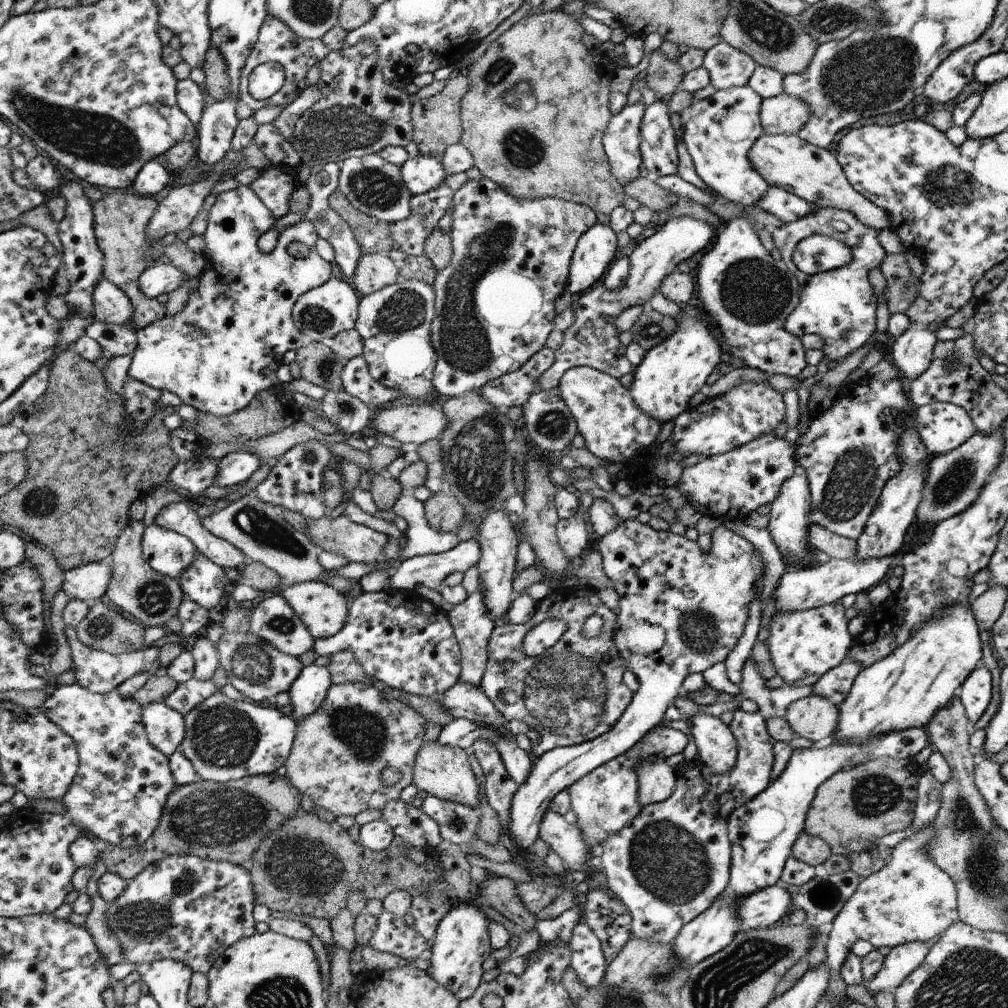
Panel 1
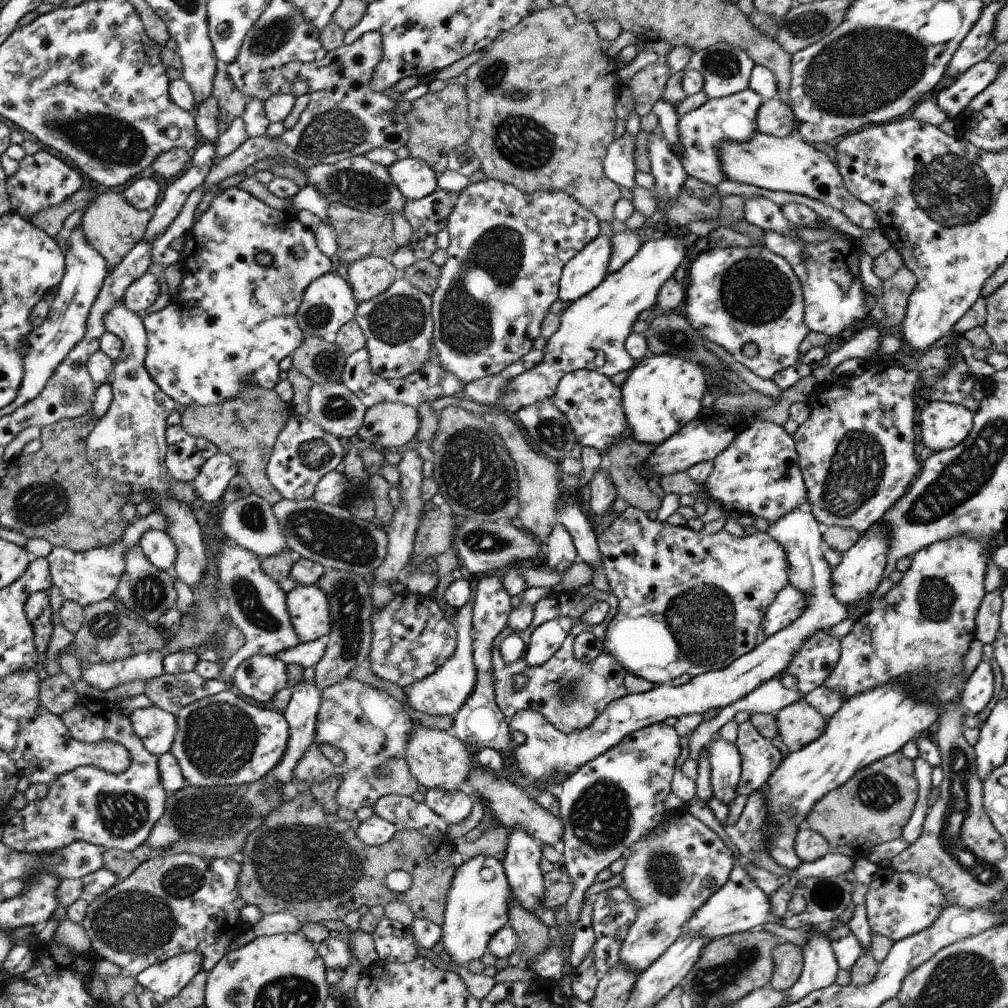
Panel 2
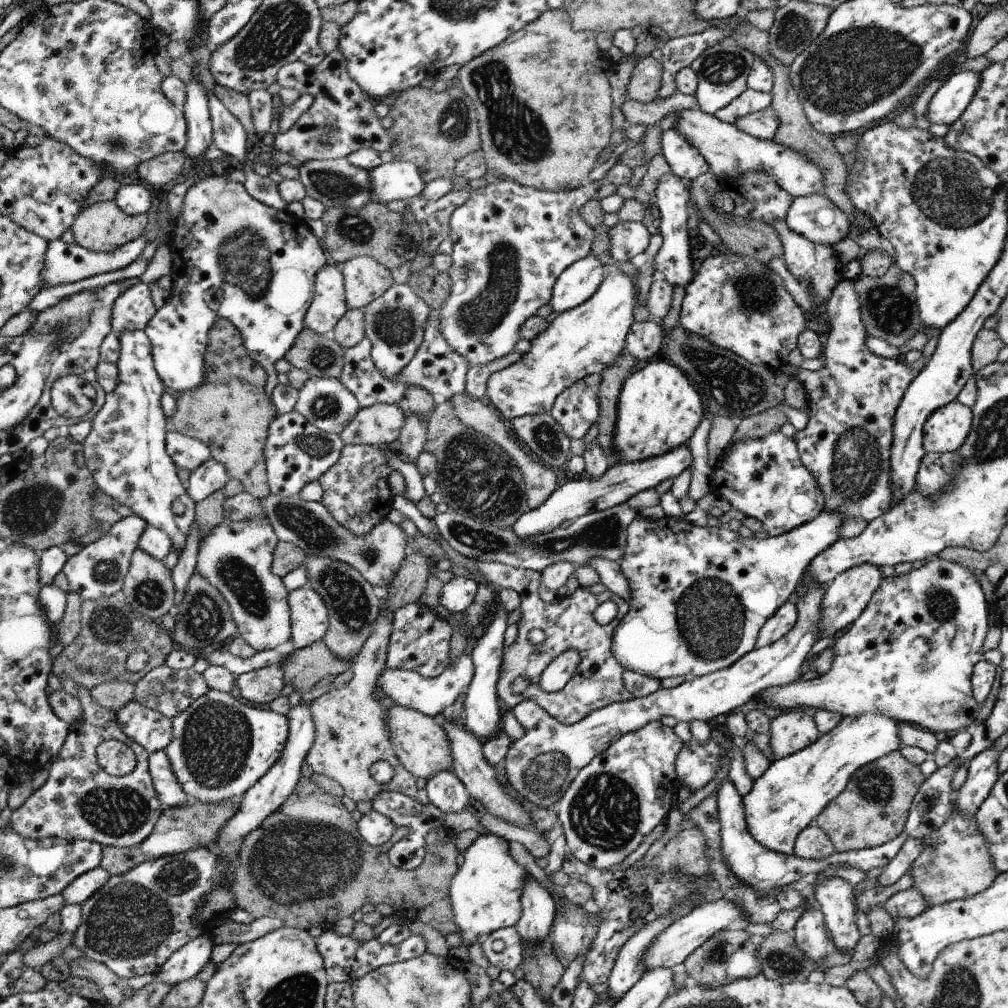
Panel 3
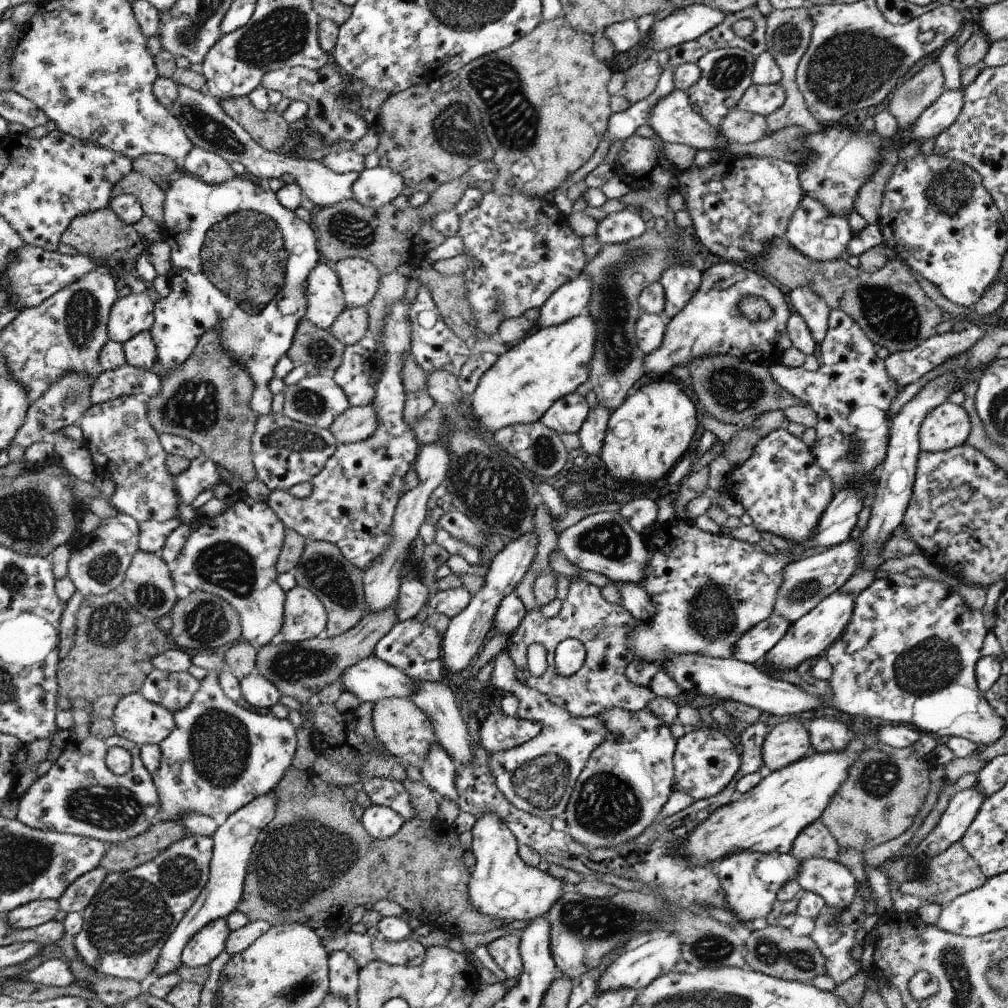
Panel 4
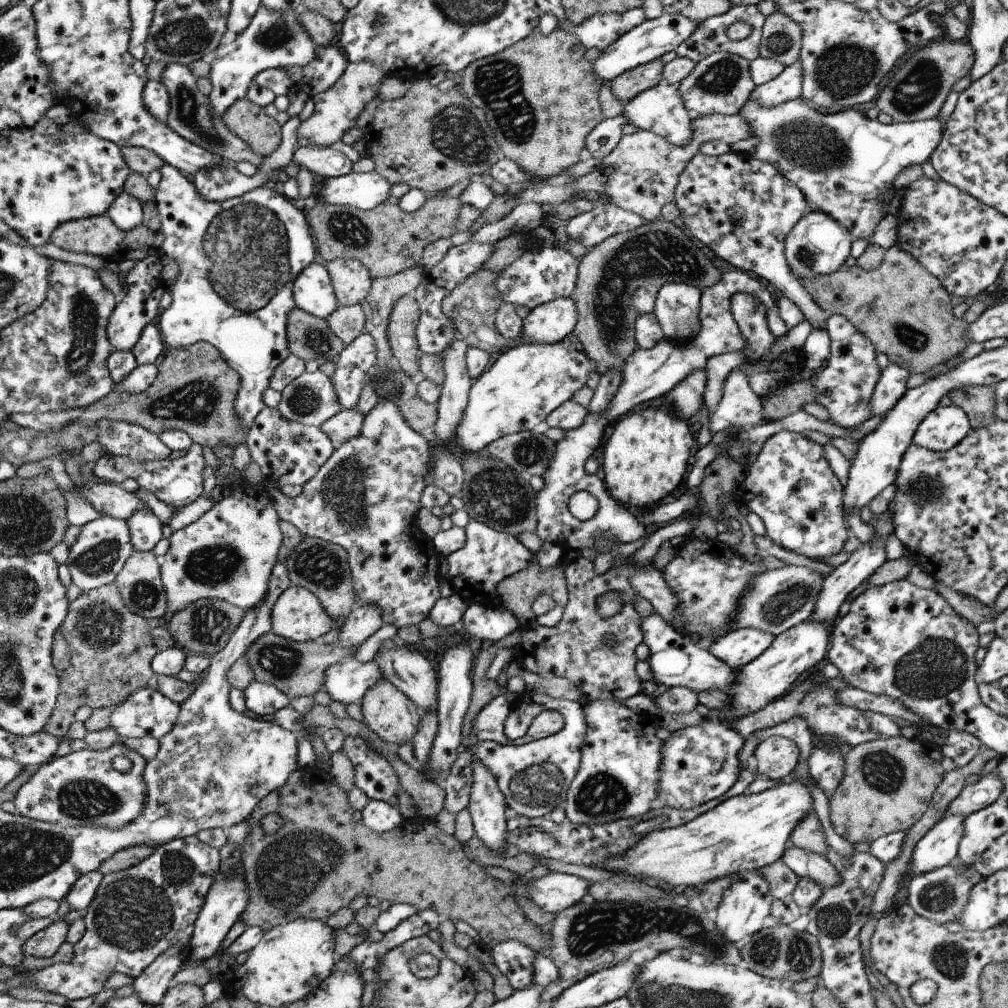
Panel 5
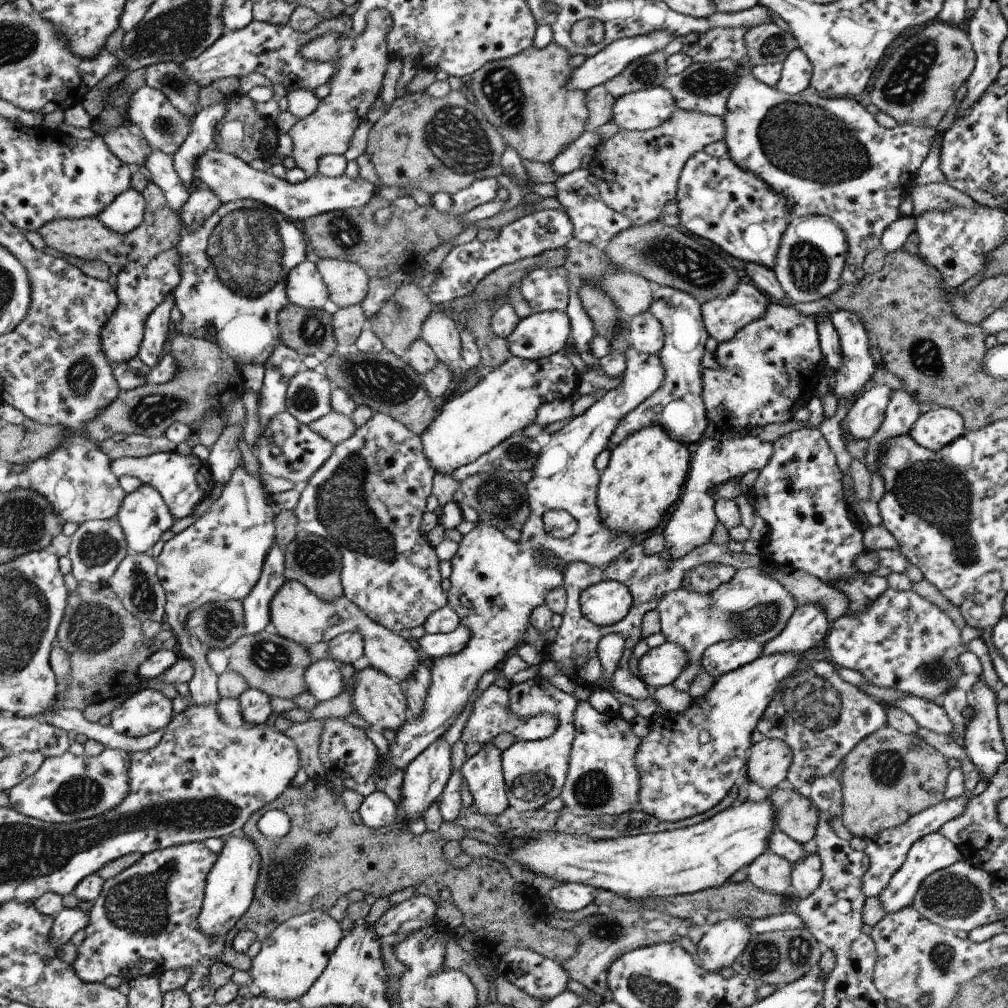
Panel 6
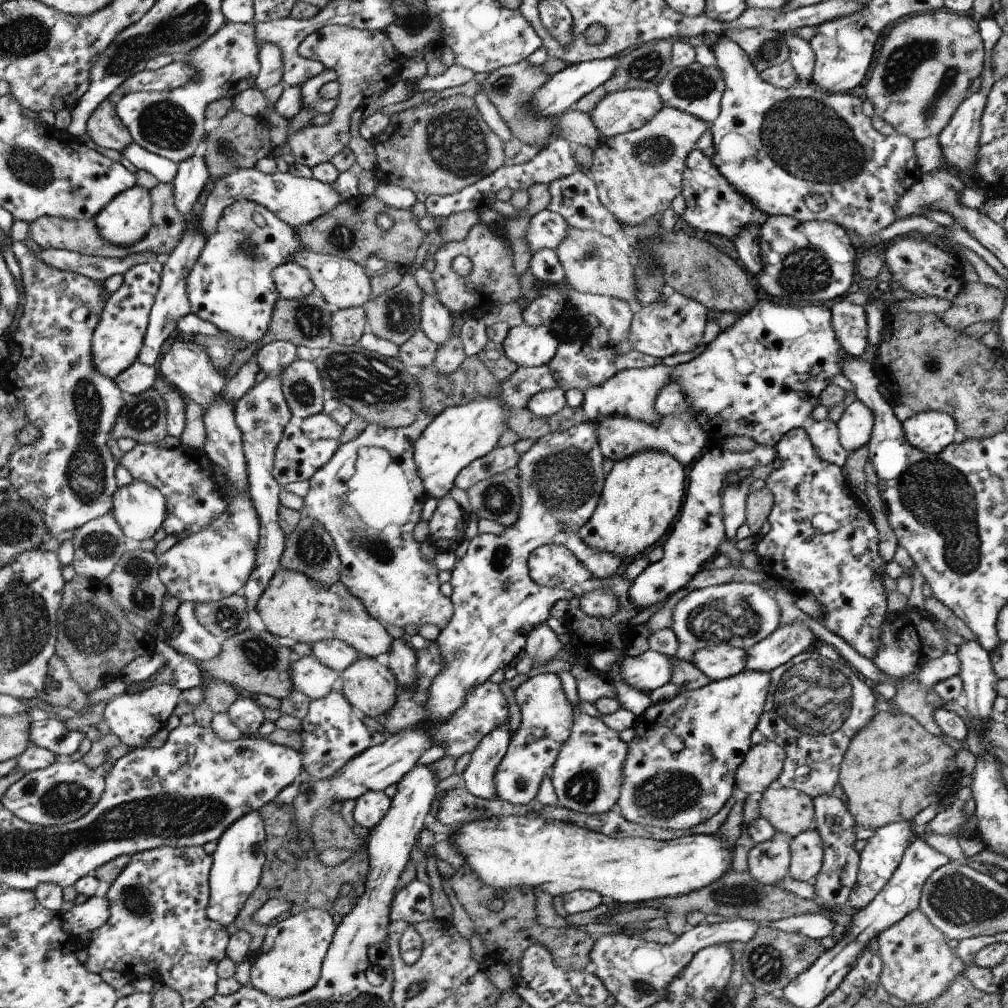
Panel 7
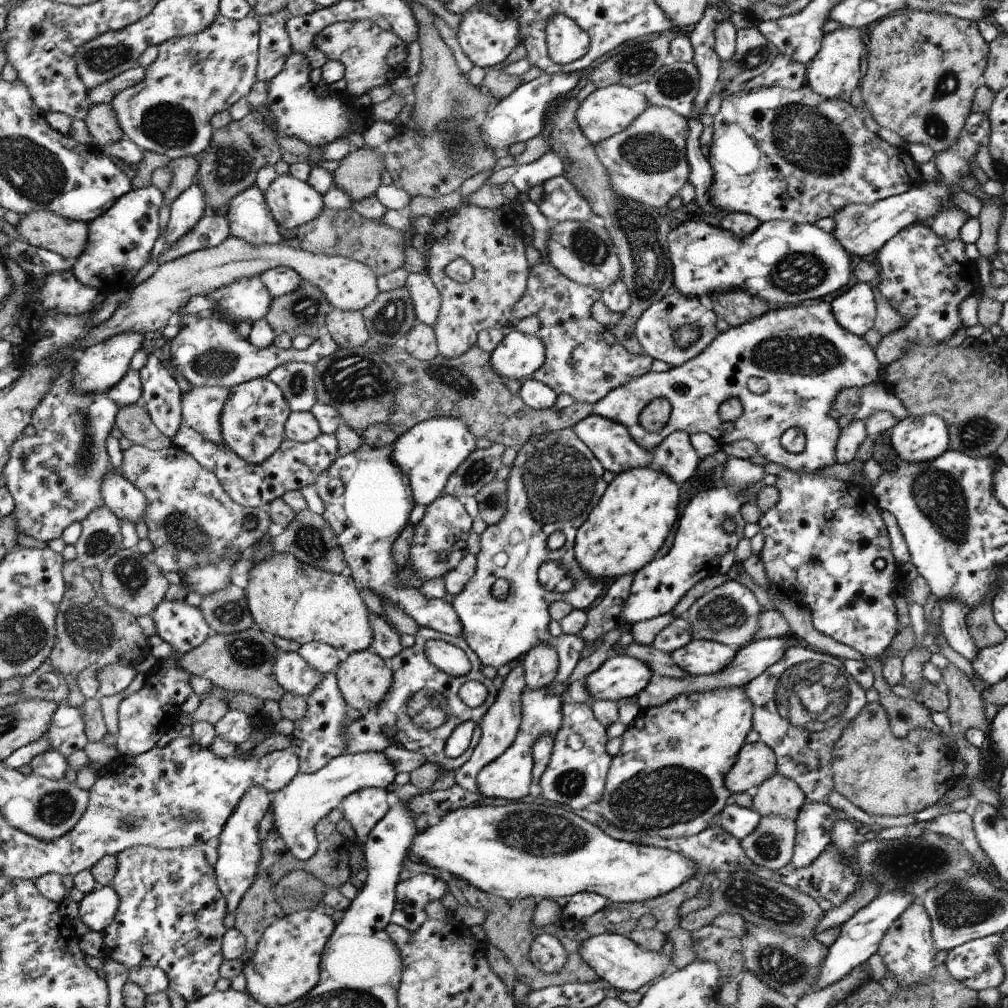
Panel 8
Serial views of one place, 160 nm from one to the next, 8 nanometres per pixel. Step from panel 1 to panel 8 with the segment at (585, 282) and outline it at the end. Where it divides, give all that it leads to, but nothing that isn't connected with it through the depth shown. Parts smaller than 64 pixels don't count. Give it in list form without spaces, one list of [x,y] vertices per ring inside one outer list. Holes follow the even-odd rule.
[[[507,329],[502,342],[491,352],[491,367],[501,377],[512,380],[530,379],[544,364],[546,346],[538,335]]]

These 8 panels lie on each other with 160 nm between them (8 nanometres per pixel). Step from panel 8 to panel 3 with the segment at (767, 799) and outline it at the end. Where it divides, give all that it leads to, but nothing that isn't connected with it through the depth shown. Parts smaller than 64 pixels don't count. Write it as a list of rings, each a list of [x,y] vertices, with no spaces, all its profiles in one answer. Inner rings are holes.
[[[815,822],[800,832],[796,838],[794,855],[804,859],[824,859],[834,855],[835,847],[830,838]]]

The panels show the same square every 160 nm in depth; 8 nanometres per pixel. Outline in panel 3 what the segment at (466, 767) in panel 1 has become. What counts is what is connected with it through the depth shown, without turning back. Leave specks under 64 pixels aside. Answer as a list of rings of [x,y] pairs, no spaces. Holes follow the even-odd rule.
[[[397,704],[388,707],[388,710],[395,754],[412,775],[430,780],[440,772],[453,770],[455,758],[451,748],[451,738],[436,718]]]

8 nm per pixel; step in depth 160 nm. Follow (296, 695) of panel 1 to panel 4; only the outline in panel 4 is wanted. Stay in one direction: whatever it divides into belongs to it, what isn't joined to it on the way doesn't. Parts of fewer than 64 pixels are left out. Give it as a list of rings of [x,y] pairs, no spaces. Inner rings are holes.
[[[273,790],[255,798],[242,809],[232,813],[213,834],[214,856],[210,864],[210,880],[206,888],[199,894],[198,900],[192,905],[190,912],[179,922],[171,938],[163,946],[162,954],[158,958],[158,964],[152,969],[152,978],[159,979],[161,976],[176,971],[183,962],[181,954],[188,944],[188,941],[207,923],[220,917],[226,917],[234,912],[237,904],[243,900],[243,884],[248,872],[249,858],[254,845],[258,840],[258,835],[270,824],[274,818],[277,797],[273,795]]]

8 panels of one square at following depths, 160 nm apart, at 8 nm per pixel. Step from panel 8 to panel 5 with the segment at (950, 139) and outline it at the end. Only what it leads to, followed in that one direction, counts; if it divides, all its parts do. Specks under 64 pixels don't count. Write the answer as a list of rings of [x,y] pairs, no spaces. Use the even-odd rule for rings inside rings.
[[[945,36],[914,50],[891,78],[881,84],[876,106],[897,123],[925,121],[936,117],[952,87],[968,76],[974,64],[974,49],[967,40],[950,41]]]

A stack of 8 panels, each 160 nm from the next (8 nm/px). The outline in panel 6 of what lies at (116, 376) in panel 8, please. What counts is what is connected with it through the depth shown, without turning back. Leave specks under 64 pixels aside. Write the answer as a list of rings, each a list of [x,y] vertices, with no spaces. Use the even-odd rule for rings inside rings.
[[[175,247],[161,252],[147,265],[140,264],[135,260],[127,262],[121,271],[113,276],[116,290],[119,292],[120,304],[100,334],[101,348],[103,348],[104,354],[112,359],[113,364],[119,365],[138,356],[143,344],[143,334],[146,332],[147,318],[160,303],[165,301],[166,295],[172,295],[173,290],[181,281],[178,261],[179,254]]]

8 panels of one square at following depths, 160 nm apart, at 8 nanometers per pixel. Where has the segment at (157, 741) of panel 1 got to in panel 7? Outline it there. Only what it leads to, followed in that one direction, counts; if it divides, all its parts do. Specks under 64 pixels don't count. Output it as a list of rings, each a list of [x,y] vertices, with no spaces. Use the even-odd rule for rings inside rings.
[[[156,683],[148,689],[135,693],[122,693],[115,700],[111,699],[104,711],[107,725],[121,742],[130,748],[137,749],[148,744],[148,740],[167,725],[174,708],[182,700],[182,690],[168,683]]]

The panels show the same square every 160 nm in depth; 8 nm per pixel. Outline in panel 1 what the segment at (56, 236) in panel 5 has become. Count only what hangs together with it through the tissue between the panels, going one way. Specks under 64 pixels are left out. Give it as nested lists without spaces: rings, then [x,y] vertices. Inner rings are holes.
[[[109,191],[104,196],[92,202],[95,237],[98,239],[100,250],[103,251],[103,277],[115,283],[128,295],[131,303],[135,306],[135,322],[137,329],[151,325],[166,315],[167,307],[158,302],[157,298],[148,298],[138,284],[140,276],[148,270],[162,254],[170,258],[170,262],[186,274],[195,274],[203,266],[201,256],[192,252],[186,243],[175,240],[169,246],[162,248],[160,241],[150,243],[147,238],[147,226],[158,212],[159,203],[153,197],[127,194],[126,191]]]

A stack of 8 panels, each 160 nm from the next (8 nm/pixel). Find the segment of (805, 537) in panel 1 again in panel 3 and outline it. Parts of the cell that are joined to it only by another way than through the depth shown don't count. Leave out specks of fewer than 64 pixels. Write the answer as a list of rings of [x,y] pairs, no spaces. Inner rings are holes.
[[[812,572],[802,574],[799,586],[795,590],[795,606],[798,621],[792,630],[769,646],[756,648],[742,656],[736,663],[726,669],[689,678],[676,688],[660,688],[646,697],[633,697],[627,702],[618,702],[589,713],[576,725],[561,724],[552,718],[536,702],[524,700],[514,709],[516,720],[522,725],[526,734],[520,740],[514,740],[506,754],[506,767],[502,774],[510,782],[513,793],[520,800],[533,802],[539,808],[553,808],[562,801],[570,784],[578,772],[591,764],[591,761],[603,754],[611,745],[619,741],[624,734],[640,730],[650,722],[660,721],[664,716],[672,716],[678,722],[694,720],[712,722],[722,714],[732,712],[738,706],[746,704],[762,690],[776,688],[800,681],[806,667],[805,659],[813,645],[822,638],[822,598],[825,587],[812,578]]]

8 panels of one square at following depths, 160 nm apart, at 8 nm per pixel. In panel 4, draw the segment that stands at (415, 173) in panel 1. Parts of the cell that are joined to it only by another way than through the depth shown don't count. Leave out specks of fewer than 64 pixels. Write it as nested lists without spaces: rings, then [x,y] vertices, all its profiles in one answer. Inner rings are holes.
[[[388,167],[364,169],[354,184],[354,198],[364,206],[380,208],[402,194],[406,178]]]

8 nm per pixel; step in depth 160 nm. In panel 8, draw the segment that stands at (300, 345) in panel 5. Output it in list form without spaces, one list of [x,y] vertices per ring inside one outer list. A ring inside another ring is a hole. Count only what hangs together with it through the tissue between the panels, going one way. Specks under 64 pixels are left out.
[[[302,279],[299,288],[291,293],[273,298],[265,319],[276,335],[288,333],[291,337],[308,335],[318,339],[324,332],[326,318],[334,310],[326,295],[311,282]]]

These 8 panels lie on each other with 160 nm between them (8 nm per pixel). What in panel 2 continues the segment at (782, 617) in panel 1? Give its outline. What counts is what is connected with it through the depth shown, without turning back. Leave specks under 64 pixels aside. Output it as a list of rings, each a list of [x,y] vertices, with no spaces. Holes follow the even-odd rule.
[[[821,630],[811,636],[785,670],[798,678],[796,689],[803,696],[823,685],[838,664],[841,640],[829,632]]]

